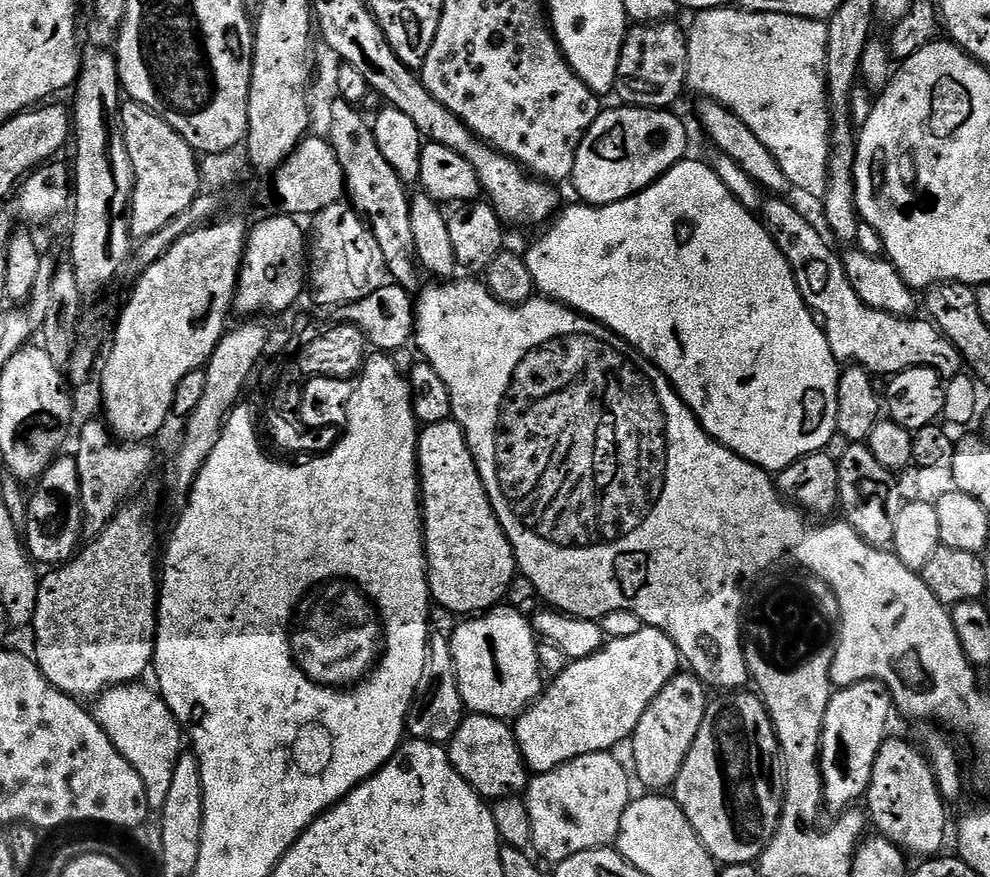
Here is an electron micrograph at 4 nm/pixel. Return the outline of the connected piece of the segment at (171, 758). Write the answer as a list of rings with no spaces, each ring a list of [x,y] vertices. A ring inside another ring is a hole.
[[[144,682],[119,684],[117,688],[107,688],[95,697],[90,711],[92,717],[106,730],[110,742],[138,770],[138,778],[142,778],[142,786],[146,786],[146,798],[148,807],[152,810],[160,810],[166,802],[169,793],[170,782],[173,781],[175,764],[178,762],[182,746],[182,729],[176,723],[174,714],[166,706],[166,702],[160,697],[159,691],[150,689]]]

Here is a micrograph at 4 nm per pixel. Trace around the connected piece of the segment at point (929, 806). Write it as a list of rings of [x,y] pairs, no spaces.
[[[896,734],[889,735],[888,739],[882,742],[878,750],[878,758],[874,758],[874,770],[870,774],[870,786],[866,793],[867,815],[877,833],[885,836],[891,844],[896,844],[909,857],[935,858],[945,851],[944,839],[948,832],[948,812],[944,795],[940,792],[940,787],[936,781],[936,775],[929,764],[927,756],[919,747],[916,748],[908,740]]]

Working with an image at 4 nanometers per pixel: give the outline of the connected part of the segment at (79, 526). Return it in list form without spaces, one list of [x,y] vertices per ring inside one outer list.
[[[60,454],[53,460],[52,464],[49,466],[45,472],[39,476],[39,479],[35,481],[34,487],[36,489],[31,490],[30,495],[27,497],[28,504],[28,525],[26,531],[23,533],[22,539],[27,547],[27,553],[37,565],[48,564],[44,566],[59,566],[62,564],[67,564],[73,556],[77,555],[78,549],[82,544],[82,537],[84,536],[84,515],[82,514],[82,490],[80,489],[80,479],[78,478],[78,470],[76,469],[76,458],[75,455]]]

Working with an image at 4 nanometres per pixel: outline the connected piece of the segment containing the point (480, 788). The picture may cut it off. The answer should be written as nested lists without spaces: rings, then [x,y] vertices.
[[[465,715],[458,734],[446,745],[448,757],[464,781],[489,802],[519,797],[528,791],[530,773],[524,764],[513,725],[493,716]]]

